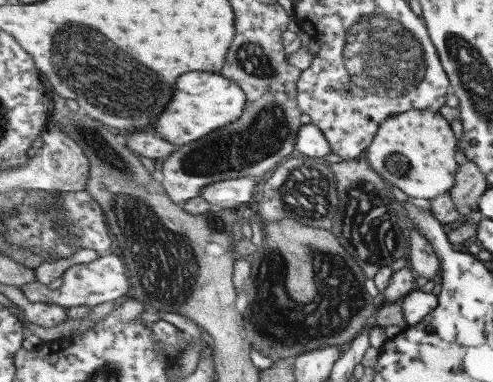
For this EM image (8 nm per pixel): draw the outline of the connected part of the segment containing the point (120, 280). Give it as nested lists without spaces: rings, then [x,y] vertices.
[[[102,254],[96,261],[87,264],[75,264],[66,270],[63,276],[63,283],[56,290],[48,289],[47,284],[41,282],[30,282],[17,286],[24,292],[24,296],[33,303],[45,302],[60,306],[66,309],[74,306],[94,307],[110,301],[118,301],[122,296],[130,292],[130,280],[128,280],[128,268],[116,254]]]

